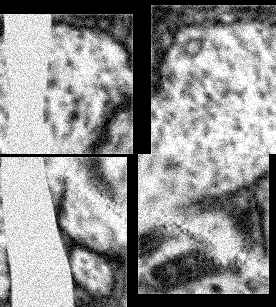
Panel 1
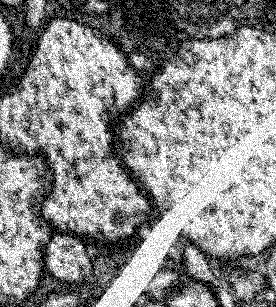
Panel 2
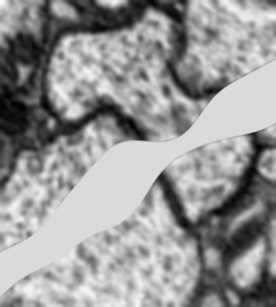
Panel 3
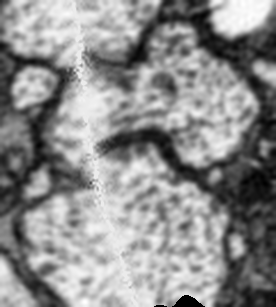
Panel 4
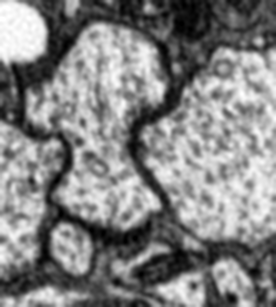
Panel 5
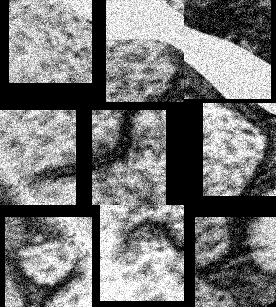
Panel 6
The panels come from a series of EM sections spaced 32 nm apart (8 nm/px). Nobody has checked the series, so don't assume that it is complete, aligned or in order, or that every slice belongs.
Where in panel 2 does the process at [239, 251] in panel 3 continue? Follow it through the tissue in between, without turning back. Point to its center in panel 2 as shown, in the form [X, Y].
[195, 299]

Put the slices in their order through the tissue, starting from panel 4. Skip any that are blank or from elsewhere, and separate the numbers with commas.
4, 6, 2, 3, 5, 1

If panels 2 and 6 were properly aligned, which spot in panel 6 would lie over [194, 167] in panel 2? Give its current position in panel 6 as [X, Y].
[43, 119]

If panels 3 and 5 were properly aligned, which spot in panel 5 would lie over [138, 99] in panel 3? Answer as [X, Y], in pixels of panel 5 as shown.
[106, 132]

